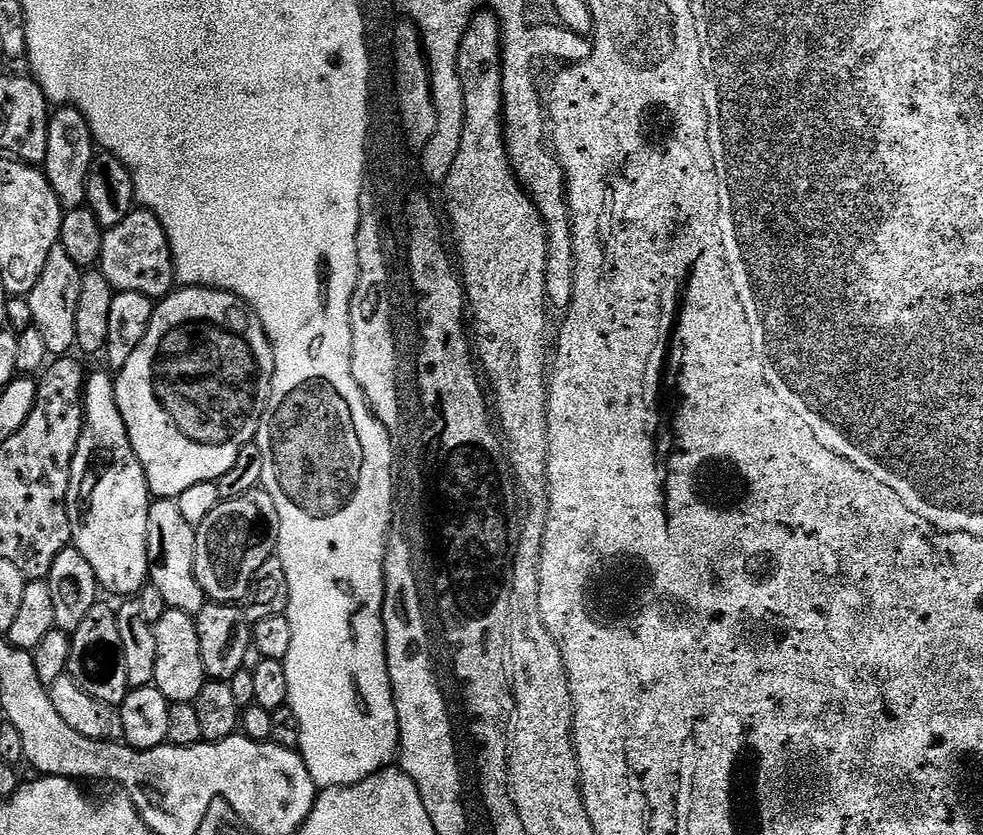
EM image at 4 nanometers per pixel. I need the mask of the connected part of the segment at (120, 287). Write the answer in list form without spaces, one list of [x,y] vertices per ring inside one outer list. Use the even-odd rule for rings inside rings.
[[[136,206],[116,226],[107,229],[101,238],[98,271],[116,292],[163,298],[173,291],[176,267],[172,264],[172,247],[156,215],[147,208]]]

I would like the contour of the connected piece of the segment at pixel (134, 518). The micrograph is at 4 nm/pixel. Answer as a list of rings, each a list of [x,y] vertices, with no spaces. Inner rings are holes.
[[[104,372],[87,373],[84,381],[84,424],[80,427],[80,437],[76,442],[76,449],[72,454],[72,464],[68,468],[68,495],[64,498],[64,505],[68,508],[68,521],[72,531],[72,544],[90,562],[90,570],[94,570],[97,585],[108,592],[117,592],[120,596],[128,596],[136,592],[140,587],[145,587],[148,580],[148,551],[146,550],[146,518],[148,517],[148,505],[150,493],[148,491],[148,479],[142,470],[142,462],[138,462],[138,454],[134,454],[134,446],[130,446],[130,438],[126,434],[126,422],[122,422],[122,414],[116,405],[116,385],[113,377]]]

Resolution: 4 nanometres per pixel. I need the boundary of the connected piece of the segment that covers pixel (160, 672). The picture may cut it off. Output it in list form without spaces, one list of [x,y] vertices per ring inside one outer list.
[[[164,608],[161,616],[154,620],[154,678],[152,684],[172,704],[193,703],[206,682],[202,656],[198,650],[196,621],[182,610]]]

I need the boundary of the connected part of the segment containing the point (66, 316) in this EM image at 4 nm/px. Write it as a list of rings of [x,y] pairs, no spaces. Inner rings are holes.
[[[57,246],[50,250],[34,288],[26,297],[31,323],[40,331],[46,341],[46,350],[59,358],[71,353],[77,347],[75,338],[75,318],[78,309],[79,291],[82,288],[82,268],[66,254],[66,250]]]

